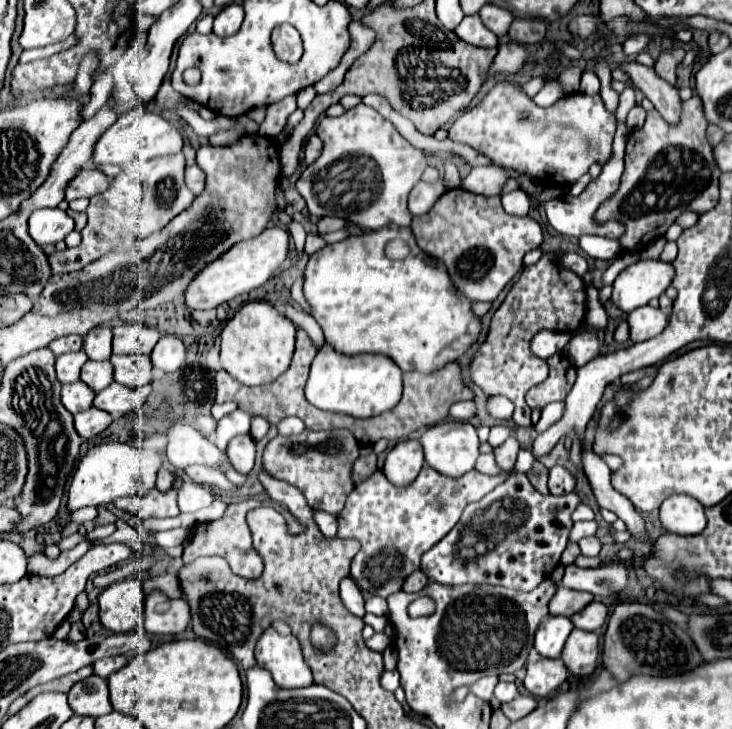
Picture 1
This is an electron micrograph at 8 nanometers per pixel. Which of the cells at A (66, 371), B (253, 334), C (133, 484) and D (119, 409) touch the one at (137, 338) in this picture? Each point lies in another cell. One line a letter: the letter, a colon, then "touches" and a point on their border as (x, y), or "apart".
A: apart
B: apart
C: apart
D: apart

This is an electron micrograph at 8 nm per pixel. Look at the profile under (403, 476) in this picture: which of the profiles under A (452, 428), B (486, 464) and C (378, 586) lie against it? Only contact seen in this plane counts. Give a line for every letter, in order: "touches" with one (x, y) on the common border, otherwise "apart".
A: touches (422, 448)
B: apart
C: touches (402, 485)

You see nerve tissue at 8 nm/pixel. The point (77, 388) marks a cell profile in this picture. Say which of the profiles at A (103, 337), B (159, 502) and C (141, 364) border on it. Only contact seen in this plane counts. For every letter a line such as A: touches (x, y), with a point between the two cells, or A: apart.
A: apart
B: apart
C: apart

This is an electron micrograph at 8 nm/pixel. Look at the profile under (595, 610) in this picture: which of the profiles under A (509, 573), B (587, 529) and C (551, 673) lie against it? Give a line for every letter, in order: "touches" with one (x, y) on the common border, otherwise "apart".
A: apart
B: apart
C: apart

